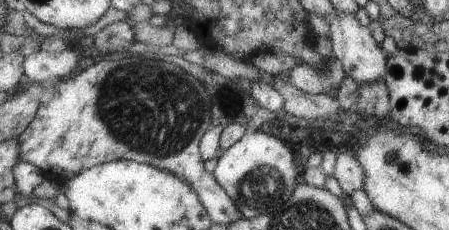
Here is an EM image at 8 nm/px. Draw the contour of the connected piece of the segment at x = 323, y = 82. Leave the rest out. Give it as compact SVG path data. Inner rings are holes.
M338 57L326 58L326 61L328 61L326 71L320 71L304 63L295 66L290 70L289 83L309 94L330 94L334 87L339 89L340 83L348 77L348 73Z

